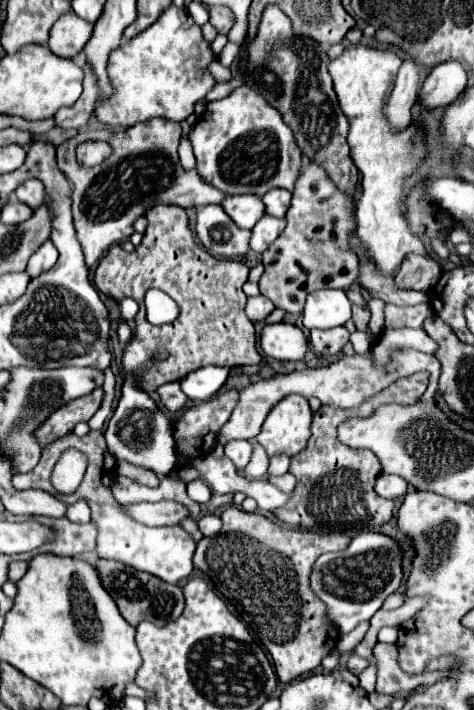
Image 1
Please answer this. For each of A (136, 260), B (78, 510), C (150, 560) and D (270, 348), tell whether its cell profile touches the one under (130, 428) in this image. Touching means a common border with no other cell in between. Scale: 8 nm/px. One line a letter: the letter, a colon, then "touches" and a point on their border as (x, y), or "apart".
A: touches (135, 382)
B: apart
C: touches (107, 446)
D: apart

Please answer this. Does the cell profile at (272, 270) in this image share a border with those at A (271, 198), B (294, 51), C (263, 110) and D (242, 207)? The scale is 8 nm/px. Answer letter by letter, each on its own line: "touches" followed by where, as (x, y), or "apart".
A: touches (289, 204)
B: touches (330, 176)
C: touches (297, 175)
D: apart

